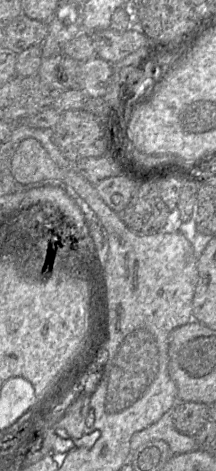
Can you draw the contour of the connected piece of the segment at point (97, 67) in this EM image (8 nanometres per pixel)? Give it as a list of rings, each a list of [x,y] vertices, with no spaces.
[[[95,57],[80,62],[78,69],[78,88],[90,97],[103,97],[113,82],[114,66]]]

